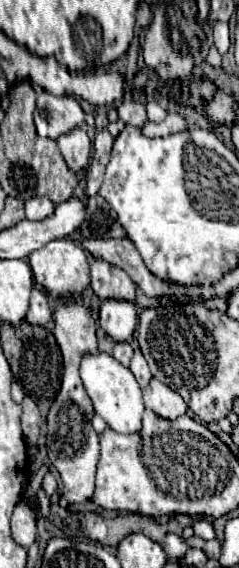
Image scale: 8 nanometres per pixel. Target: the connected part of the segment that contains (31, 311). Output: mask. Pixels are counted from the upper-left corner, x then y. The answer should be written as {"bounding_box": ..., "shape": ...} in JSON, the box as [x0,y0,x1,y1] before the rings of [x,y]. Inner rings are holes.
{"bounding_box":[26,289,52,327],"shape":[[[32,289],[30,307],[28,307],[28,313],[26,313],[26,321],[30,325],[42,325],[42,327],[46,327],[52,321],[52,309],[48,305],[48,299],[46,299],[44,291]]]}

